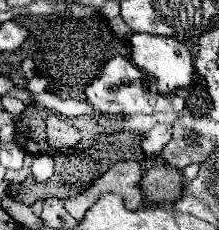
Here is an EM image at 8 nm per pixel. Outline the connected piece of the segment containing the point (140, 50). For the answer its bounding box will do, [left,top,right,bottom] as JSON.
[130,34,194,94]

